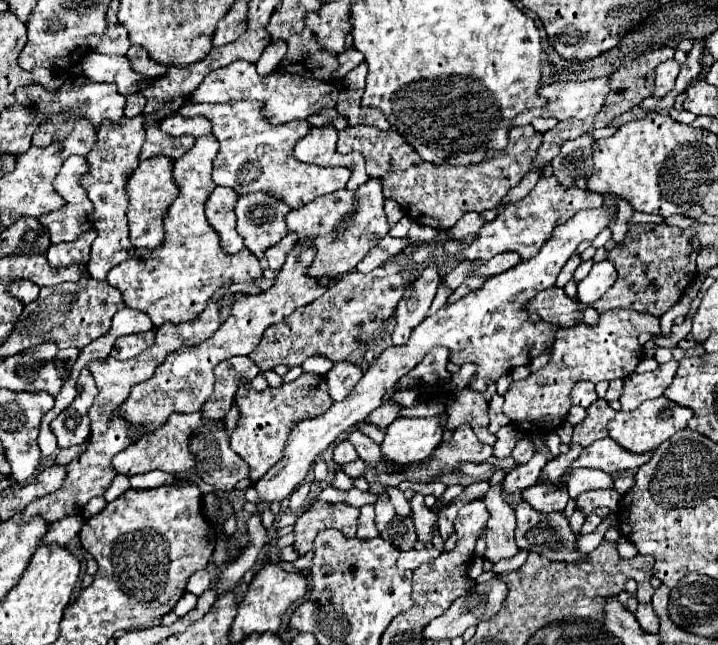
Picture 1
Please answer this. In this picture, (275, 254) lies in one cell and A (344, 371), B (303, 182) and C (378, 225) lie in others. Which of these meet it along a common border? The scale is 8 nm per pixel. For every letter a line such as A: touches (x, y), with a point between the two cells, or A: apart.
A: apart
B: apart
C: touches (296, 234)

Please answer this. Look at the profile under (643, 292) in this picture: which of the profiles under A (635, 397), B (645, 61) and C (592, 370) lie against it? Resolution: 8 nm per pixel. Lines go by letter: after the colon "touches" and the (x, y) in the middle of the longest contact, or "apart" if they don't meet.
A: apart
B: apart
C: touches (631, 310)

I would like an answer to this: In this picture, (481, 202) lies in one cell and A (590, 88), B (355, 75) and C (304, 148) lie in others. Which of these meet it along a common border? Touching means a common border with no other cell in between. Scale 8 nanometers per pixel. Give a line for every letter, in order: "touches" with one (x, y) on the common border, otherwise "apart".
A: touches (521, 125)
B: touches (370, 125)
C: touches (336, 145)

